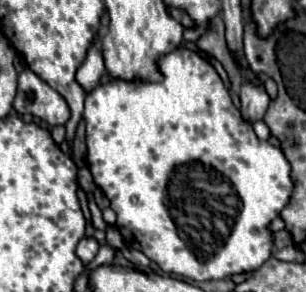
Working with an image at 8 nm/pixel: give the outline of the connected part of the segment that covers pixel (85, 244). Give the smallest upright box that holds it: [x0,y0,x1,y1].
[77,236,99,264]

